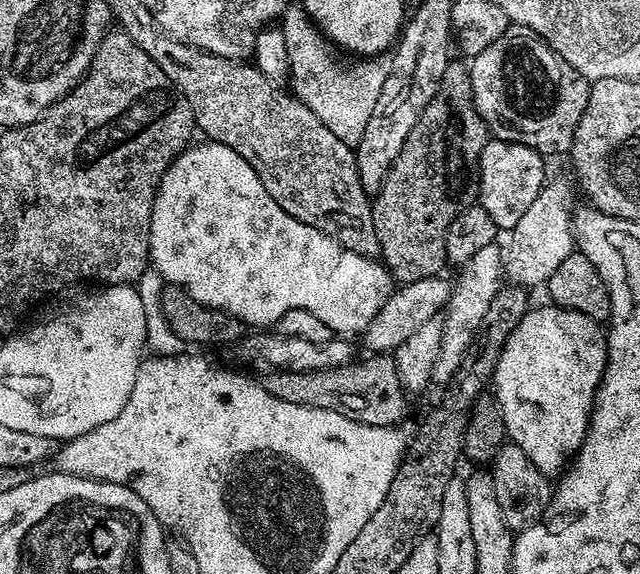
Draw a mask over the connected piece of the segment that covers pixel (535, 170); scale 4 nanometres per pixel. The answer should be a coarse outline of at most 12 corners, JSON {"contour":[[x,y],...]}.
{"contour":[[491,138],[479,206],[512,230],[547,183],[546,157]]}

